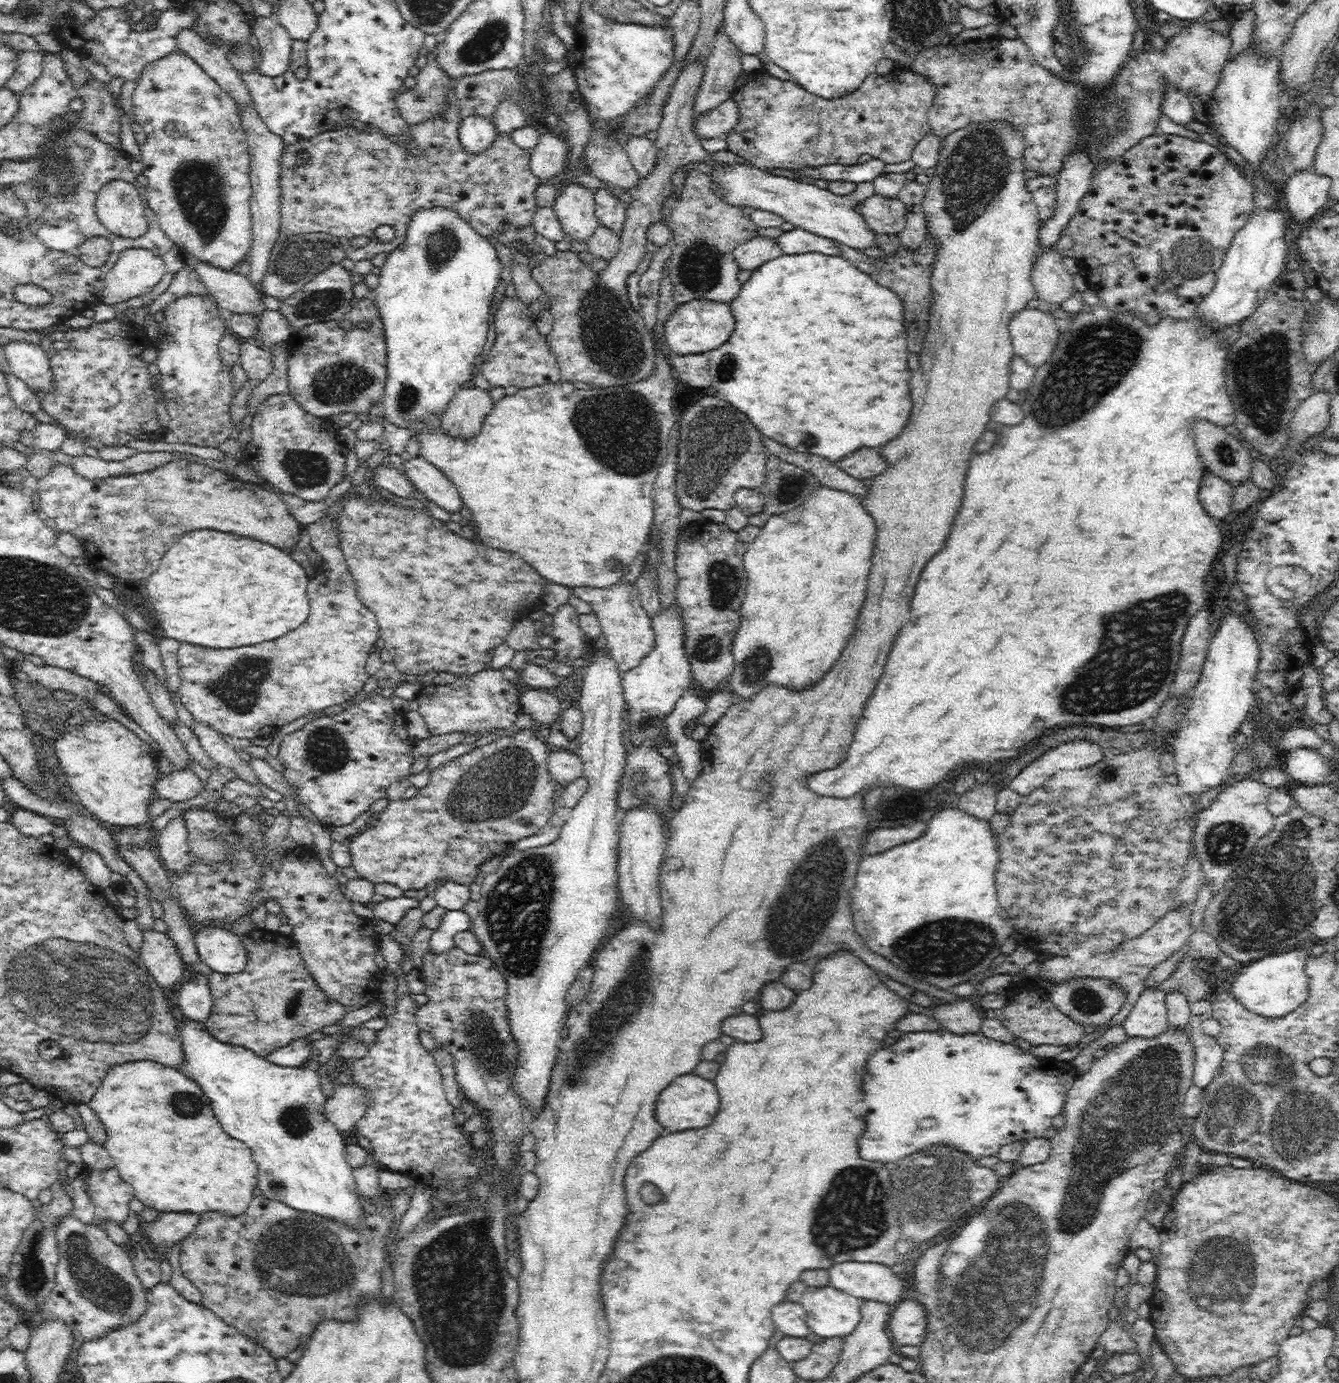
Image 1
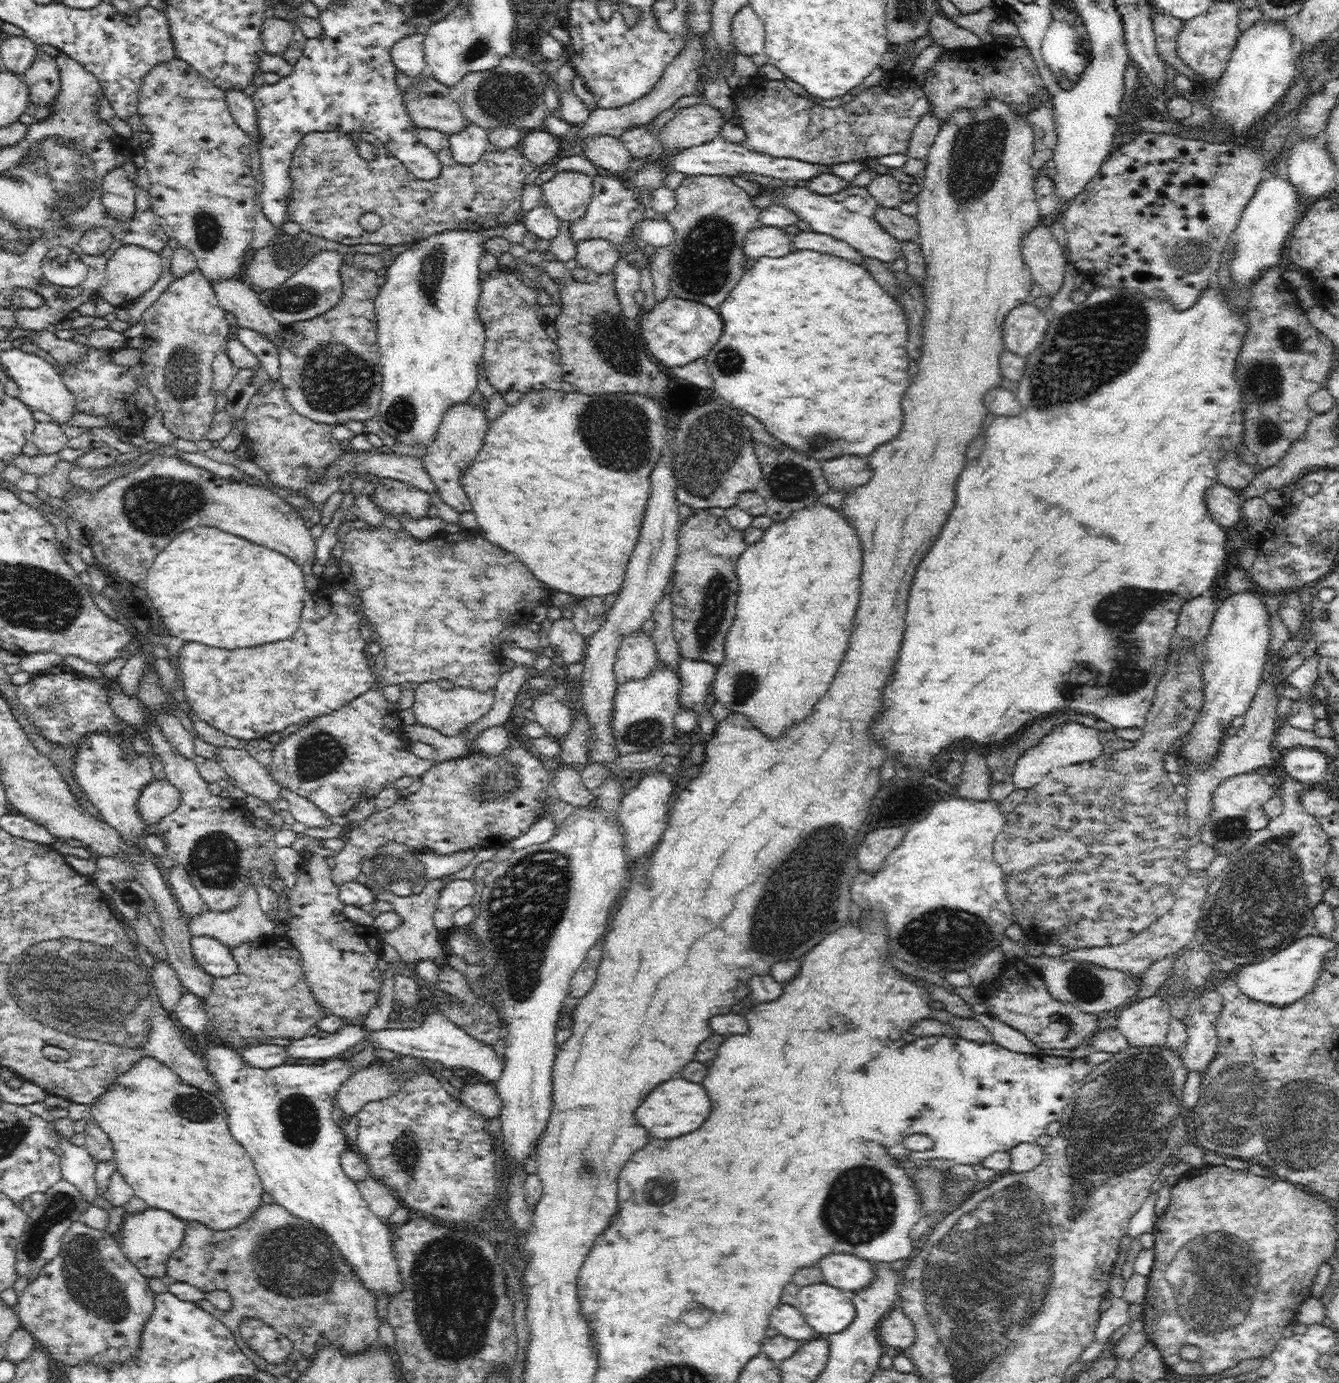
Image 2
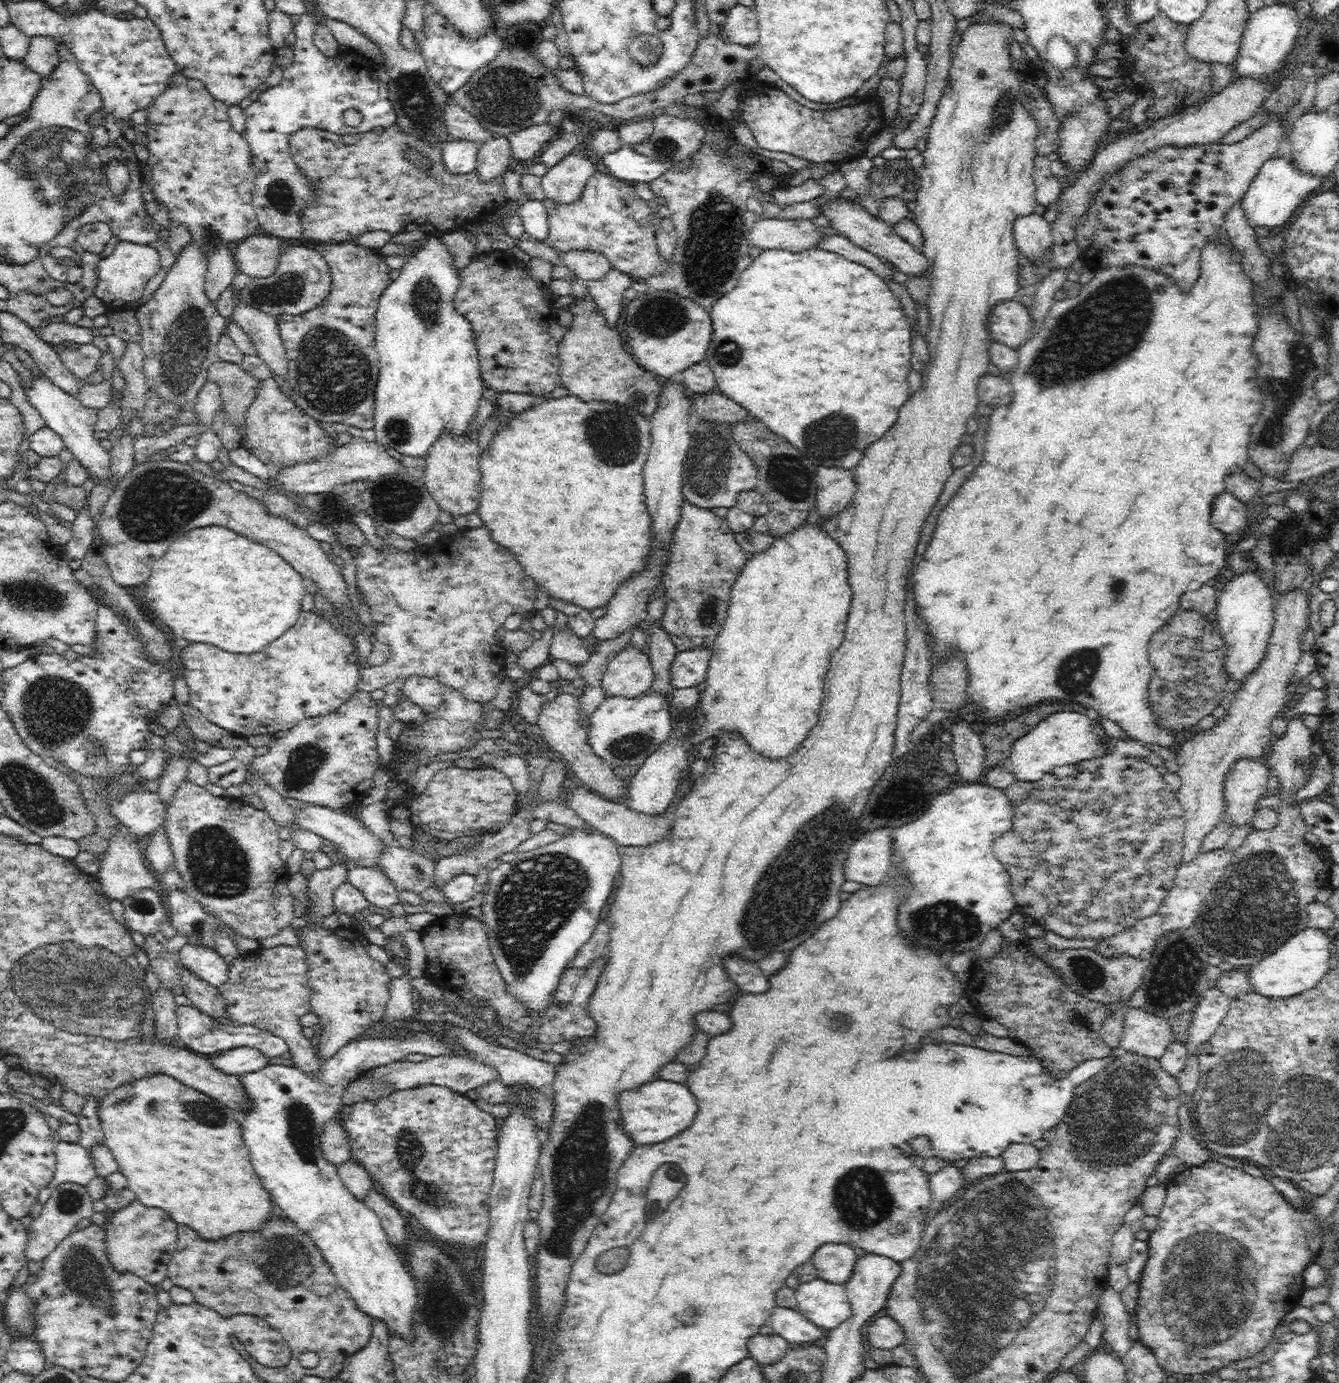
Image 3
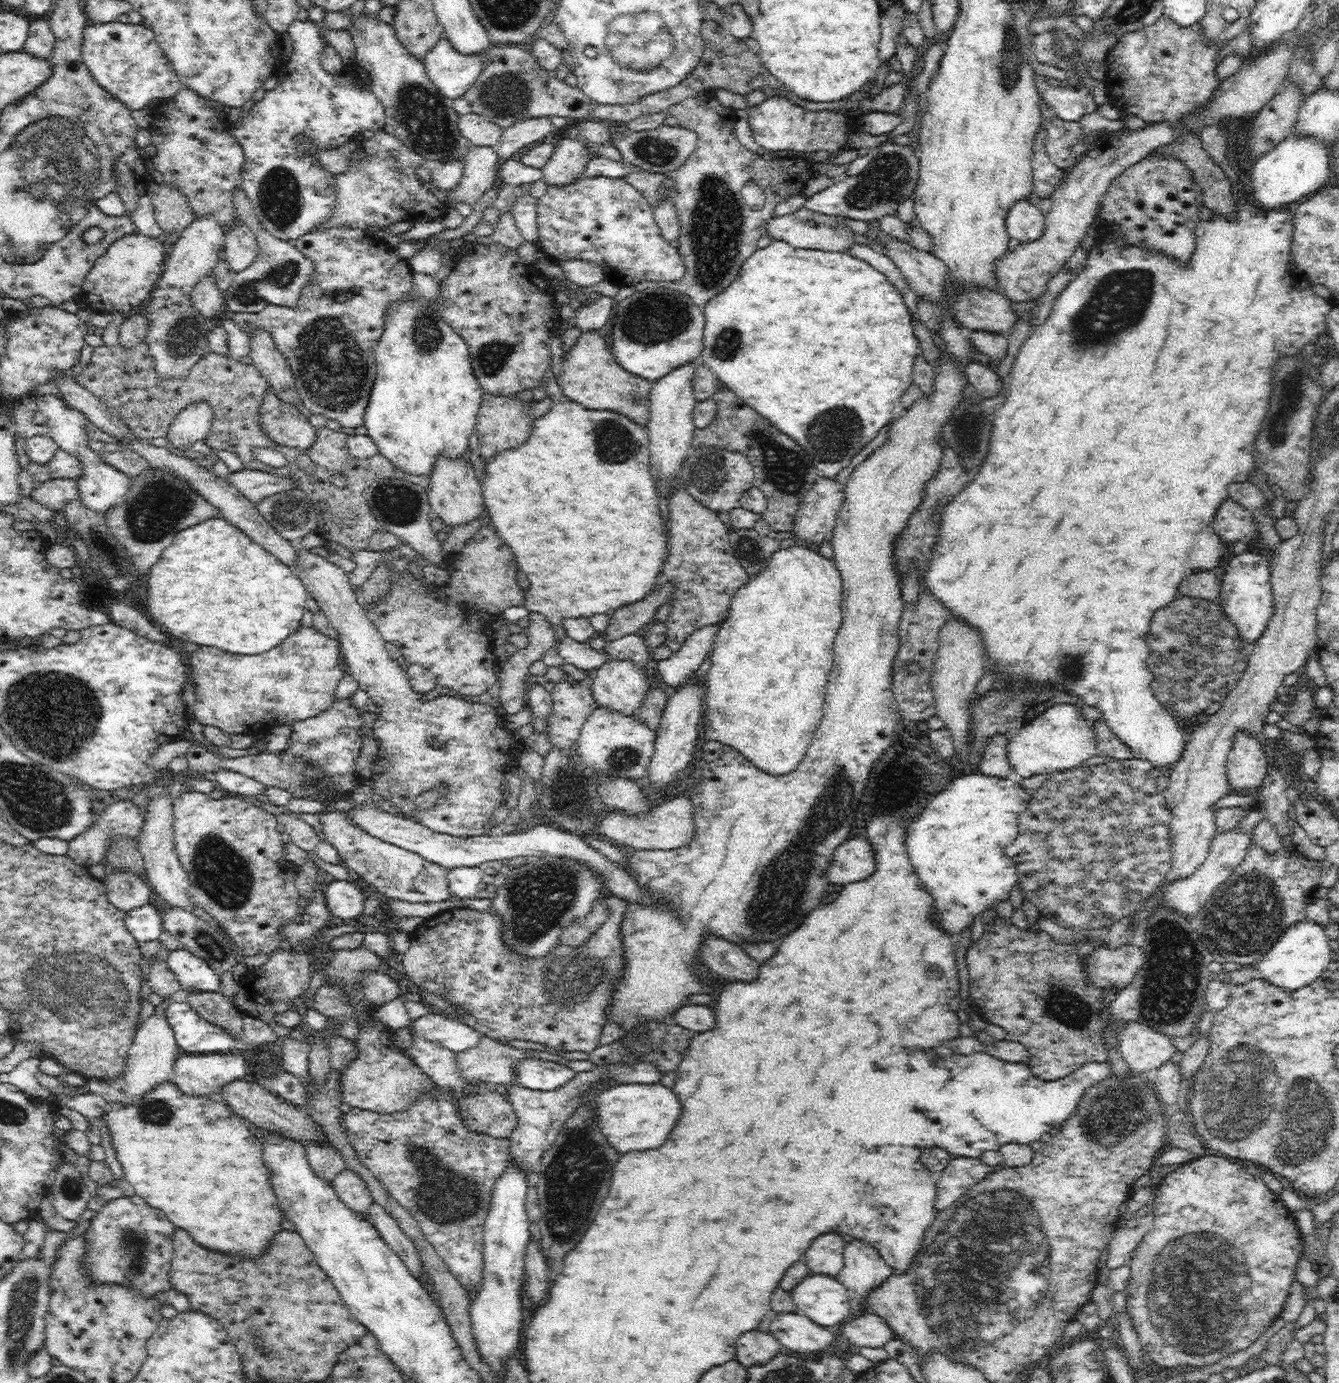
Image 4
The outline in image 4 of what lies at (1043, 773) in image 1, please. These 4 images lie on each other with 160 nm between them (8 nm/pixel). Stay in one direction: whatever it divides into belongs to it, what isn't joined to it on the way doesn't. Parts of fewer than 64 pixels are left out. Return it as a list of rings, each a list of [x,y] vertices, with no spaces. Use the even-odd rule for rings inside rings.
[[[1056,704],[1042,714],[1038,714],[1032,722],[1015,732],[1007,744],[1007,756],[1017,779],[1024,779],[1036,774],[1049,775],[1054,771],[1074,769],[1097,756],[1097,742],[1094,729],[1082,715],[1081,709],[1071,704]]]

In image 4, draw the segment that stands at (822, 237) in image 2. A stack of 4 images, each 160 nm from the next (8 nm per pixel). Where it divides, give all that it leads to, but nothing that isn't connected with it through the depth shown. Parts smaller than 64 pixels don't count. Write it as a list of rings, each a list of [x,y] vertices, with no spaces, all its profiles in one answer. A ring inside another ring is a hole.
[[[854,243],[848,250],[848,252],[866,261],[870,266],[873,266],[878,272],[884,274],[889,282],[894,285],[898,290],[902,290],[908,287],[908,282],[902,277],[899,268],[892,262],[889,256],[886,256],[880,250],[876,250],[868,245],[862,245]]]

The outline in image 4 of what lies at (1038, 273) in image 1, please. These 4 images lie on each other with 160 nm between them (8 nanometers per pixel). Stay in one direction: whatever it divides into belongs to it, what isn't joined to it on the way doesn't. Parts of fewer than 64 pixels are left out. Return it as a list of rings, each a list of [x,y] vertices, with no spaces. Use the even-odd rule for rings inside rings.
[[[1028,201],[1016,202],[1009,211],[1004,223],[1006,230],[1018,242],[1034,242],[1042,236],[1044,214]]]

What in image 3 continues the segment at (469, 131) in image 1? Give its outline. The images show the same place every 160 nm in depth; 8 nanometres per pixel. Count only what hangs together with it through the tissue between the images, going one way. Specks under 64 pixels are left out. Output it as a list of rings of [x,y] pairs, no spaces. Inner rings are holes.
[[[452,139],[442,146],[442,159],[451,174],[468,174],[477,168],[479,144]]]

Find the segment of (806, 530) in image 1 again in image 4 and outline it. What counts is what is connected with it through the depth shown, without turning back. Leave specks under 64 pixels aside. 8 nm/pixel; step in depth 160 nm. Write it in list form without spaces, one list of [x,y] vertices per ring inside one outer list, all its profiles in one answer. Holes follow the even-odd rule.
[[[794,545],[787,549],[779,548],[770,557],[767,565],[758,574],[752,575],[749,581],[734,593],[730,603],[729,618],[721,623],[720,630],[718,630],[713,642],[712,666],[705,677],[706,721],[704,722],[704,728],[706,740],[716,740],[723,745],[740,750],[750,762],[754,762],[760,770],[766,770],[770,774],[788,774],[790,770],[798,768],[798,764],[802,762],[802,758],[806,754],[806,748],[808,748],[810,740],[814,738],[814,732],[816,732],[816,728],[819,727],[818,724],[822,720],[824,700],[820,700],[820,698],[824,694],[824,686],[826,686],[830,670],[832,670],[834,638],[836,638],[838,628],[842,624],[842,616],[840,616],[842,588],[842,577],[832,558],[826,558],[809,547]]]

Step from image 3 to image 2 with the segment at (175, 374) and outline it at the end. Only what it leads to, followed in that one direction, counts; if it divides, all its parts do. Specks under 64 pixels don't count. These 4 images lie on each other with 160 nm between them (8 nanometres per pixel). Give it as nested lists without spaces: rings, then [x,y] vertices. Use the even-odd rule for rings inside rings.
[[[199,268],[187,276],[175,278],[171,286],[142,314],[141,322],[145,324],[142,337],[146,343],[140,349],[139,362],[143,364],[144,369],[143,383],[156,398],[157,409],[162,410],[164,415],[165,427],[177,440],[184,438],[195,443],[206,440],[206,434],[213,424],[216,414],[216,397],[212,391],[213,360],[215,354],[226,347],[227,340],[232,336],[229,333],[230,324],[224,314],[226,311],[222,310],[211,282],[203,276]]]

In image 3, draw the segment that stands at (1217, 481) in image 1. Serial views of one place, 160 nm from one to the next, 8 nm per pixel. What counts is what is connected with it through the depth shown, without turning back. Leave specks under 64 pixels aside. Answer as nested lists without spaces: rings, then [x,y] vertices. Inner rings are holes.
[[[1225,490],[1214,499],[1211,518],[1211,524],[1225,535],[1237,533],[1246,525],[1246,504]]]

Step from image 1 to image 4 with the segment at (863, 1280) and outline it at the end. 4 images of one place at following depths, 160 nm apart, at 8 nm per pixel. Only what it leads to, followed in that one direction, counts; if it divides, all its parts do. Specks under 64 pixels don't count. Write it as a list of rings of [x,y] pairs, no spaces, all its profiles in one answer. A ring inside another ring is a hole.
[[[837,1233],[818,1236],[806,1252],[810,1274],[836,1276],[843,1268],[843,1252],[847,1239]]]

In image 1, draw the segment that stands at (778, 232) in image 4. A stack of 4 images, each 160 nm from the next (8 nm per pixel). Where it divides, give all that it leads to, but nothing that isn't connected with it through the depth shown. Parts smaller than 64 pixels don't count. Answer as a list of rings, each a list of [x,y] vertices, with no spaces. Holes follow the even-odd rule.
[[[758,234],[736,246],[733,252],[740,270],[756,270],[764,262],[778,258],[782,251],[776,239],[762,237]]]

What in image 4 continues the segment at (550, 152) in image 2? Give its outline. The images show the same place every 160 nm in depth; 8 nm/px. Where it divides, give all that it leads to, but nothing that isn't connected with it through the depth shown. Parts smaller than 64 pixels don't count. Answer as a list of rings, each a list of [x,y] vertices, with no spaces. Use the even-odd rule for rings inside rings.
[[[524,118],[510,128],[502,129],[500,143],[493,150],[501,159],[512,159],[520,149],[527,149],[543,142],[556,128],[548,118]]]

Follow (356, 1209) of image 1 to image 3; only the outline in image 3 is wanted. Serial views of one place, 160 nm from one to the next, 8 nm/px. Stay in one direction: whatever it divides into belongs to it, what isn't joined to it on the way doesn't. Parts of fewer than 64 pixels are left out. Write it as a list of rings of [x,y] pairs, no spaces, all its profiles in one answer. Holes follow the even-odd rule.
[[[426,1024],[418,1026],[412,1034],[406,1034],[401,1038],[392,1039],[382,1035],[374,1039],[350,1041],[332,1058],[327,1058],[317,1073],[306,1073],[294,1066],[273,1064],[239,1076],[243,1089],[252,1103],[252,1108],[245,1114],[242,1122],[243,1140],[246,1142],[252,1166],[260,1176],[262,1186],[271,1194],[273,1203],[280,1206],[284,1214],[312,1238],[322,1257],[332,1267],[336,1281],[352,1295],[360,1310],[372,1319],[384,1321],[390,1336],[398,1335],[408,1341],[411,1341],[411,1322],[418,1300],[415,1281],[409,1273],[406,1262],[390,1244],[380,1217],[368,1208],[363,1200],[356,1198],[356,1195],[344,1187],[344,1183],[338,1177],[337,1167],[324,1159],[321,1137],[327,1122],[339,1118],[340,1106],[343,1104],[342,1094],[350,1082],[377,1066],[401,1061],[407,1054],[437,1057],[452,1052],[454,1046],[449,1042],[449,1036]]]

